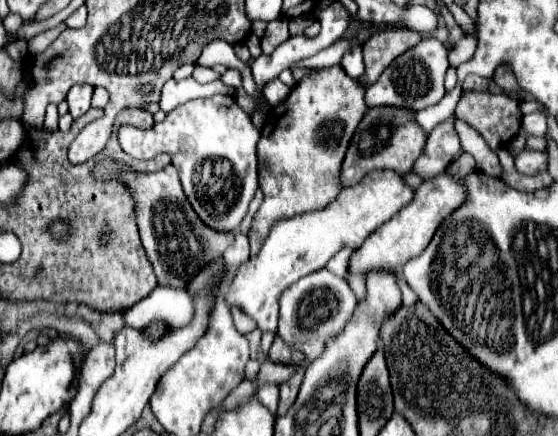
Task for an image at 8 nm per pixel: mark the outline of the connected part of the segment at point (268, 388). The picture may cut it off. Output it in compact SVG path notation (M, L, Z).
M270 383L262 385L258 391L258 399L272 415L276 415L276 407L278 407L278 387L276 385L270 385Z

